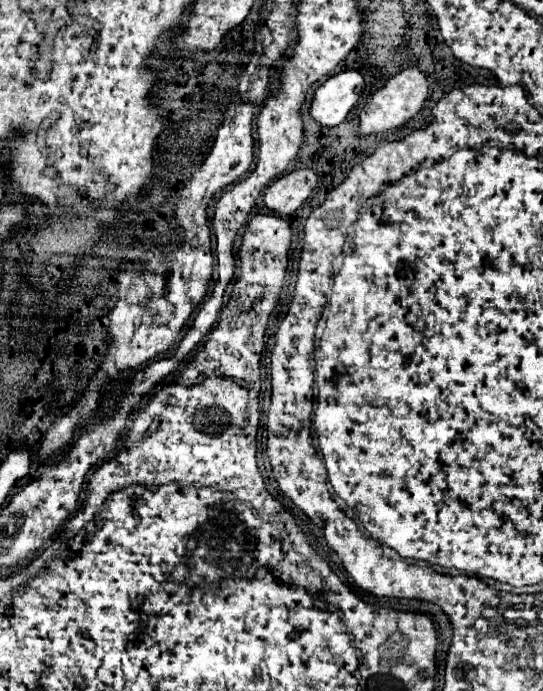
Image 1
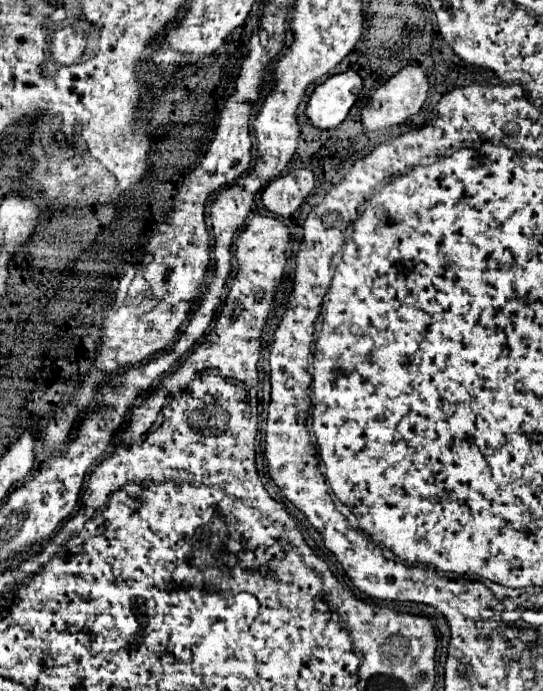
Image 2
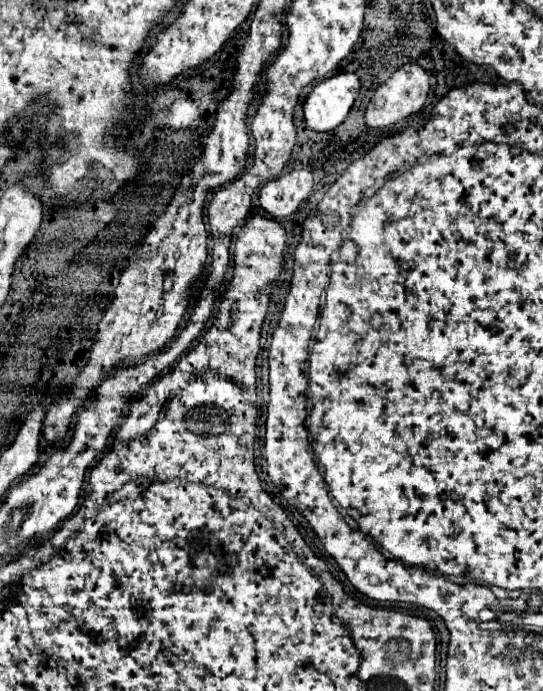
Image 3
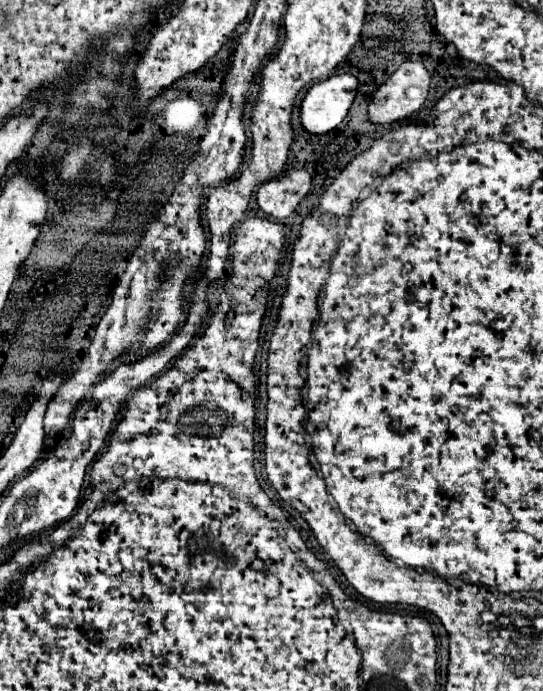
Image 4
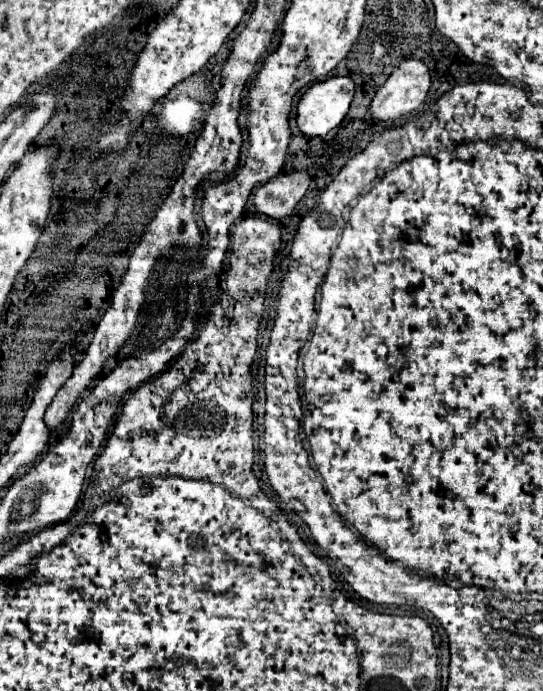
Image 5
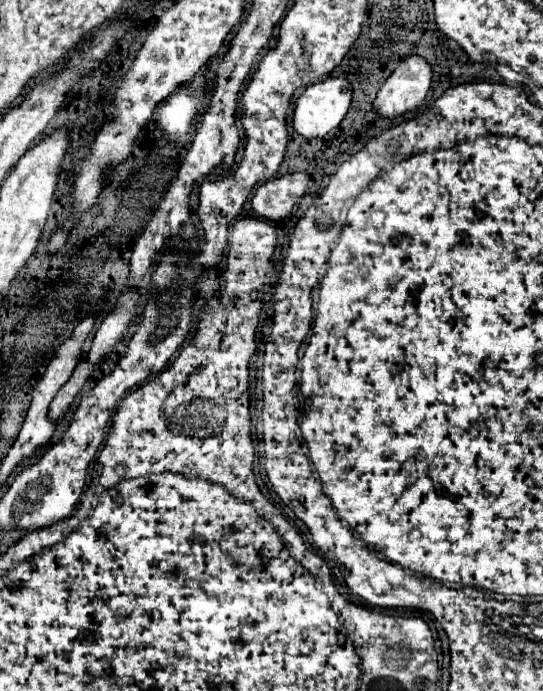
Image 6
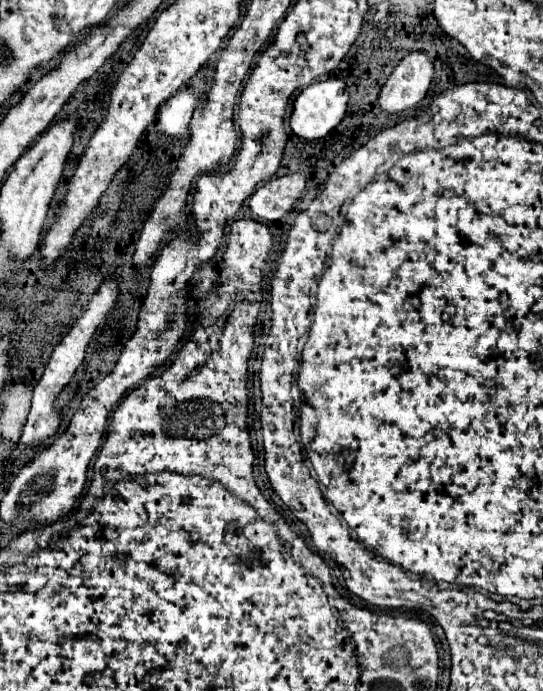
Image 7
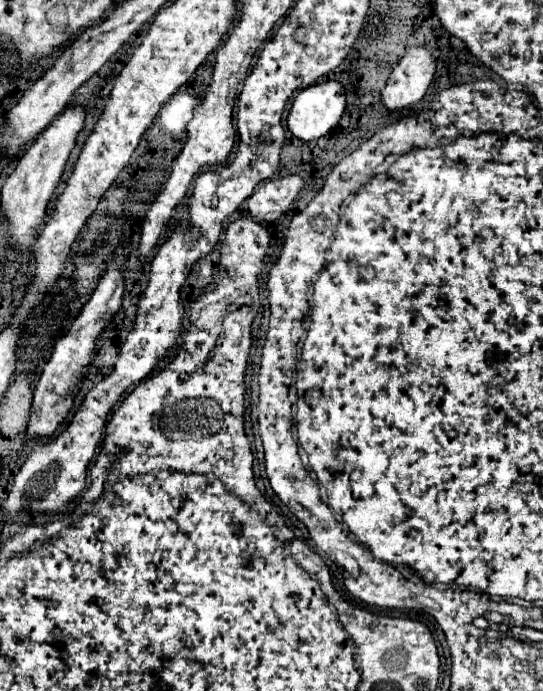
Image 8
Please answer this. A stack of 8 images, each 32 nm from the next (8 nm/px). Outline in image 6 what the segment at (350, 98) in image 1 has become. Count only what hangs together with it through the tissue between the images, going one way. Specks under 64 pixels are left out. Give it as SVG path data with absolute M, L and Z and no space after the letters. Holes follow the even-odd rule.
M328 78L324 82L316 82L312 86L308 86L300 98L296 100L294 106L294 116L292 116L292 128L304 136L304 138L322 138L326 136L330 130L334 130L346 116L348 108L350 108L350 84L344 78Z

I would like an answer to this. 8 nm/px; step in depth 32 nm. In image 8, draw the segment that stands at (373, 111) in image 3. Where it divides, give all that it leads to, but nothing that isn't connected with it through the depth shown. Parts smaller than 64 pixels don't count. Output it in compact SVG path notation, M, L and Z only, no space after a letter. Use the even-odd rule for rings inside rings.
M410 48L396 68L382 92L388 110L400 110L416 104L426 94L436 72L436 58L426 48Z

